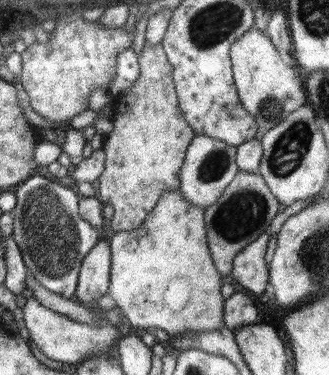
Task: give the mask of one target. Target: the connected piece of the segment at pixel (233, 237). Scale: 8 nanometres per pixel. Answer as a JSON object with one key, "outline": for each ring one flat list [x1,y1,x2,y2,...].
{"outline":[[238,171,219,200,212,206,208,206,204,212,210,256,221,275,232,272,236,255,248,244,256,241,256,238,260,237,263,232,266,232,274,217,282,209,277,198,270,193,264,178,261,178,258,173]]}

